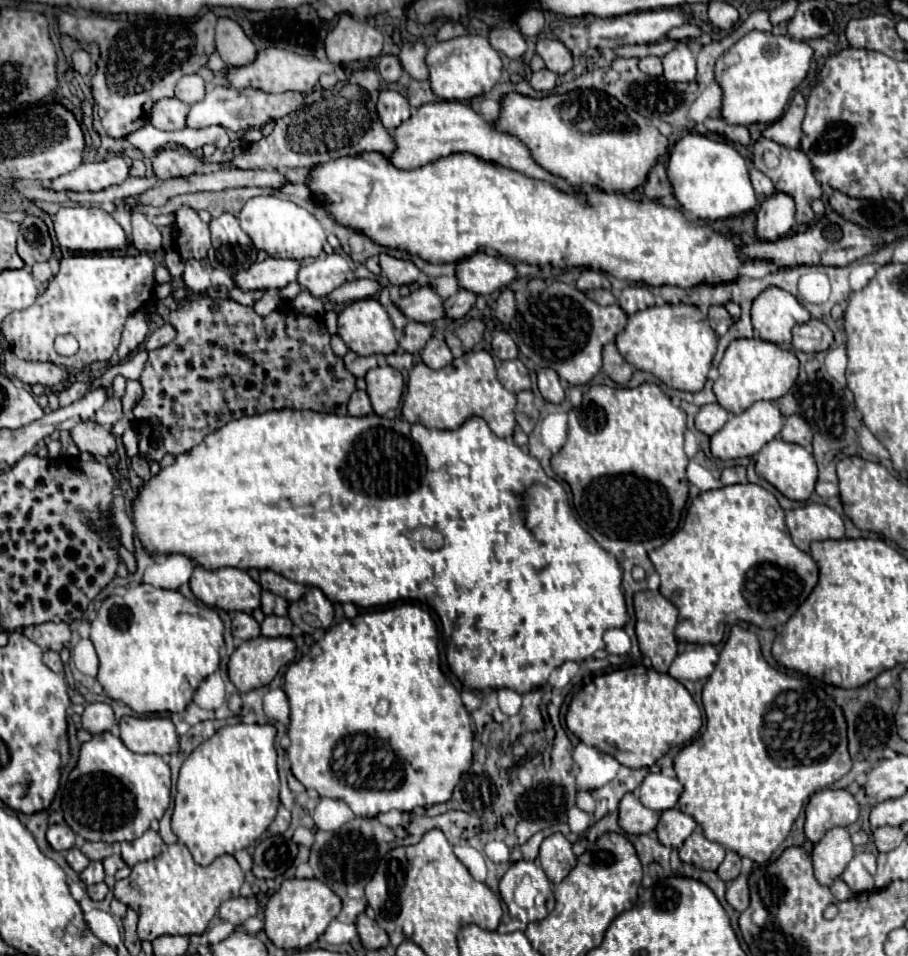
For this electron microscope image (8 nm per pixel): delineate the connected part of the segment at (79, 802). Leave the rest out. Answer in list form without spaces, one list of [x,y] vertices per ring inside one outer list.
[[[102,732],[92,736],[90,742],[80,746],[80,758],[74,770],[68,774],[66,788],[62,794],[62,814],[66,824],[84,840],[102,842],[124,842],[140,838],[152,820],[160,820],[170,804],[170,768],[158,754],[136,754],[124,746],[118,736]]]

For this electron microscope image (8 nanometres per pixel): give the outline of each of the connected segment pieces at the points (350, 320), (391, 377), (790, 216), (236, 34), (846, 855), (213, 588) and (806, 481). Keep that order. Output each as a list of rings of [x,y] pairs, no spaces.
[[[376,298],[346,306],[338,314],[338,336],[358,356],[392,354],[398,348],[394,326]]]
[[[378,366],[366,374],[366,392],[376,414],[384,416],[388,410],[398,408],[402,398],[402,374],[390,366]]]
[[[776,192],[766,198],[756,212],[756,238],[760,242],[776,242],[794,226],[794,200],[788,194]]]
[[[218,18],[216,24],[216,50],[230,66],[246,66],[256,60],[258,48],[248,40],[238,22],[230,18]]]
[[[830,828],[824,838],[814,844],[812,862],[820,884],[830,886],[854,856],[854,844],[846,828]]]
[[[194,568],[190,578],[190,590],[206,606],[222,608],[226,612],[248,612],[260,606],[262,588],[238,568],[218,568],[204,570]]]
[[[782,438],[770,440],[770,442],[758,452],[758,456],[756,456],[756,472],[758,472],[758,476],[762,476],[766,482],[770,482],[778,492],[782,492],[786,498],[798,500],[798,502],[804,502],[804,500],[810,498],[810,494],[814,492],[816,476],[818,476],[818,468],[816,468],[814,456],[812,456],[810,452],[806,452],[802,446],[784,442]]]

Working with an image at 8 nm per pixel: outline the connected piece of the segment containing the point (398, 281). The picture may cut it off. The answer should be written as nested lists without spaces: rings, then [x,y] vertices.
[[[380,254],[380,268],[382,268],[382,276],[386,276],[390,284],[396,286],[414,284],[420,278],[420,270],[412,262],[404,262],[388,254]]]

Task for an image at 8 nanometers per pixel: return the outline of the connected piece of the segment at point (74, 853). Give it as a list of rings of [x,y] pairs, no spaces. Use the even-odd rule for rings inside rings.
[[[70,848],[68,852],[66,852],[66,862],[72,866],[72,870],[76,870],[76,872],[82,872],[86,866],[88,866],[88,858],[78,850],[78,848]]]

